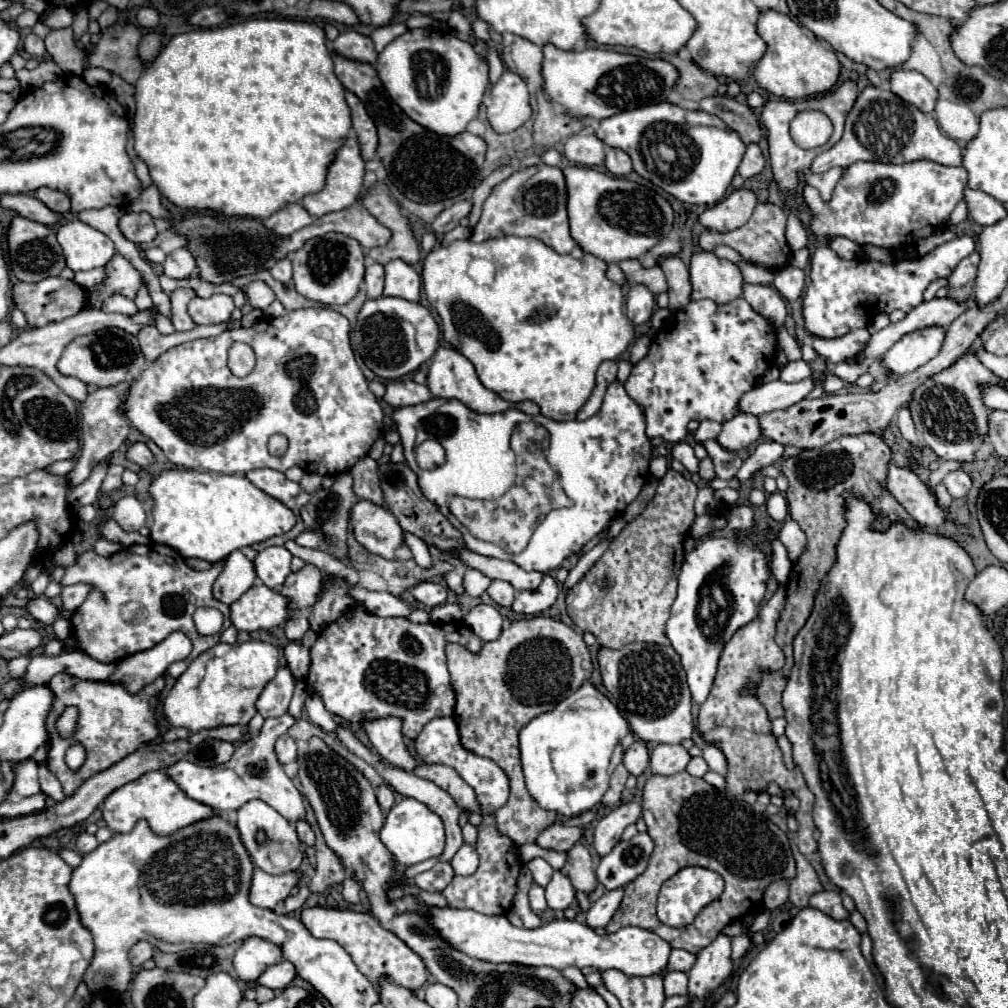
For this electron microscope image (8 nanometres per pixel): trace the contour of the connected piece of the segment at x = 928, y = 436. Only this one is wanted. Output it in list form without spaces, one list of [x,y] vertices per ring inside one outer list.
[[[970,350],[962,354],[954,366],[948,366],[946,370],[934,374],[934,378],[928,378],[922,382],[922,386],[918,386],[918,390],[914,390],[908,402],[912,420],[924,444],[930,446],[938,458],[960,462],[976,460],[976,452],[988,436],[986,430],[990,414],[994,412],[982,406],[982,386],[986,386],[986,382],[998,382],[998,386],[1006,386],[1006,380],[1000,380],[992,370],[986,370],[986,366],[978,362],[976,352]]]

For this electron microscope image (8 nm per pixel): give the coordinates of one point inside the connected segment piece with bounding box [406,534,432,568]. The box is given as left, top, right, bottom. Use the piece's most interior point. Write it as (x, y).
(419, 551)

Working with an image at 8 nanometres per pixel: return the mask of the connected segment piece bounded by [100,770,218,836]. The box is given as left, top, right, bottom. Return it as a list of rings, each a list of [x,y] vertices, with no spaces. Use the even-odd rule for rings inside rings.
[[[164,770],[148,772],[148,774],[140,776],[138,780],[128,782],[122,788],[114,790],[102,802],[100,810],[102,810],[102,816],[104,816],[106,824],[108,824],[108,828],[118,832],[118,834],[120,832],[130,832],[138,820],[146,820],[150,830],[154,830],[154,834],[166,836],[166,834],[174,834],[174,830],[180,830],[182,826],[202,822],[202,818],[218,816],[214,812],[214,808],[186,796]]]

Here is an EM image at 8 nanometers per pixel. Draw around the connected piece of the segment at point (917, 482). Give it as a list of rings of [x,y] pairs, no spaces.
[[[890,464],[888,490],[904,506],[904,510],[922,526],[942,526],[948,518],[948,510],[940,506],[936,494],[926,482],[922,482],[912,470]]]

